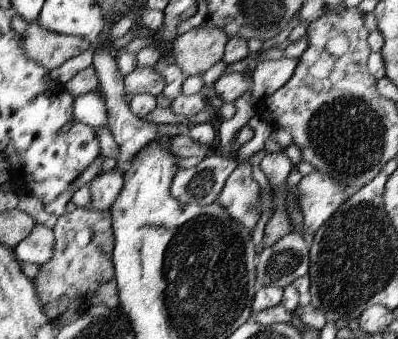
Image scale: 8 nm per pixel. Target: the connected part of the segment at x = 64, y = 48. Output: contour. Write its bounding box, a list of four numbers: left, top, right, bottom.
[20,22,92,72]

